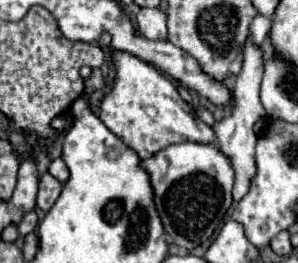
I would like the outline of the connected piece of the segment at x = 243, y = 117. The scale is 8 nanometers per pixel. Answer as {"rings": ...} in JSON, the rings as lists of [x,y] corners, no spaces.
{"rings":[[[247,39],[245,47],[243,47],[243,67],[235,79],[235,89],[233,89],[233,107],[231,107],[231,115],[223,117],[221,121],[217,121],[211,129],[219,141],[221,151],[231,159],[233,167],[235,167],[235,175],[237,181],[233,185],[233,201],[239,201],[245,193],[247,187],[251,183],[251,175],[255,175],[255,143],[257,143],[257,133],[255,133],[255,123],[265,115],[265,109],[259,101],[259,85],[261,85],[261,77],[263,77],[263,49],[259,45],[255,45],[251,39]]]}

